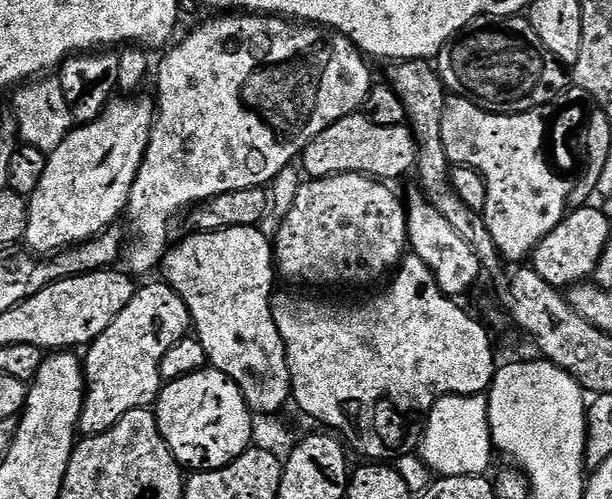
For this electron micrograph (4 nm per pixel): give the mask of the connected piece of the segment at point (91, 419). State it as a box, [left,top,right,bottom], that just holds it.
[78,283,192,434]

